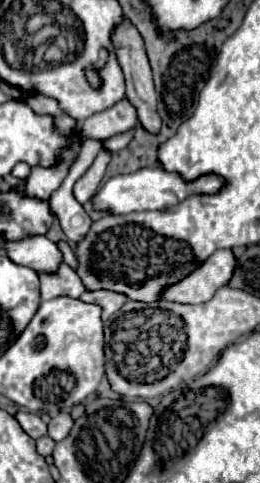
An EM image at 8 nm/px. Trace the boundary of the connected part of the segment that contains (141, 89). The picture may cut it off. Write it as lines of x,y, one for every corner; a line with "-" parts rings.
125,21
115,33
113,33
113,43
117,47
117,57
119,57
119,65
125,73
125,81
127,81
127,99
135,105
137,113
139,113
139,121
143,125
145,131
157,135
161,131
161,117
157,113
157,93
153,87
153,79
151,79
151,67
143,49
143,41
141,35
137,33
137,29

